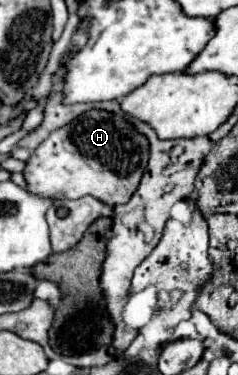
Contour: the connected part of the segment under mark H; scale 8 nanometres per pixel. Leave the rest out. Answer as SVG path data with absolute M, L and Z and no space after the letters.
M89 110L55 130L27 160L25 190L49 200L75 200L93 196L103 204L129 202L137 190L149 160L149 142L121 114Z

